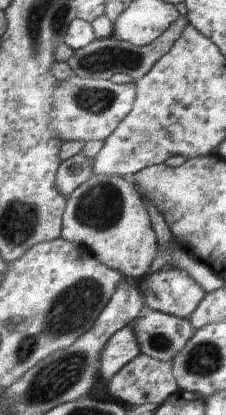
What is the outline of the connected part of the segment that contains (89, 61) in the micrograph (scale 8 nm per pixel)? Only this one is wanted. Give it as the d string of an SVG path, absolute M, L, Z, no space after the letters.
M179 16L175 23L171 23L155 41L145 46L135 46L129 42L111 38L95 38L87 46L76 49L67 61L73 73L80 78L96 78L97 80L110 80L115 74L130 75L134 81L139 81L150 69L171 49L173 43L181 37L183 29L187 27L187 16Z

